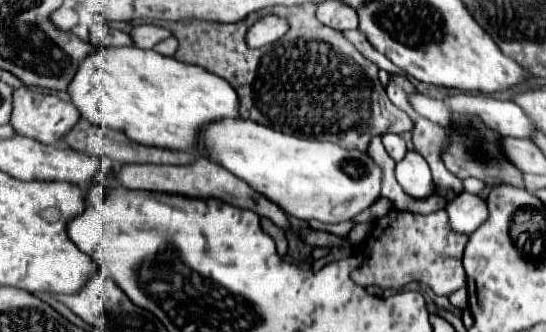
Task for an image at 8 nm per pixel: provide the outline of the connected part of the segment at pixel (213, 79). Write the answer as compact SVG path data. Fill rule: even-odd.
M97 47L91 55L87 55L69 87L67 93L71 95L71 103L75 103L77 111L83 119L105 125L115 131L123 131L129 139L143 143L143 145L157 145L167 149L185 149L193 151L197 145L197 133L203 125L219 119L235 119L239 117L239 99L219 75L211 75L201 67L181 63L173 57L163 57L153 49L139 49L139 47Z

